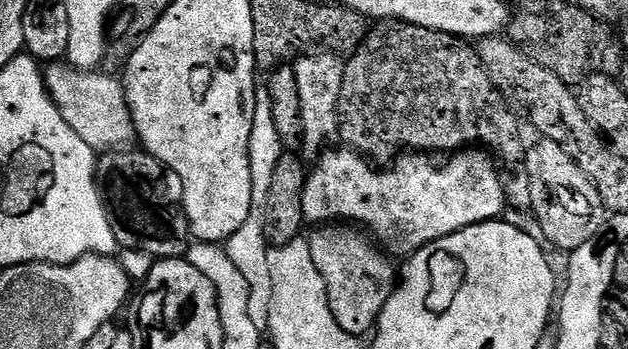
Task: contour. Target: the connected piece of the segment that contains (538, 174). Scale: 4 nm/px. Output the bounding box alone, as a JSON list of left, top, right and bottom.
[523,142,606,252]

